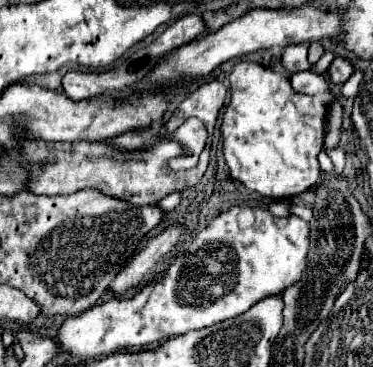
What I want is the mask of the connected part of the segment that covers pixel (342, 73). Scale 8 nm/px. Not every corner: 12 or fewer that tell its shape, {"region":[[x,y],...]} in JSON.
{"region":[[335,57],[329,75],[333,83],[345,83],[353,65],[345,57]]}

